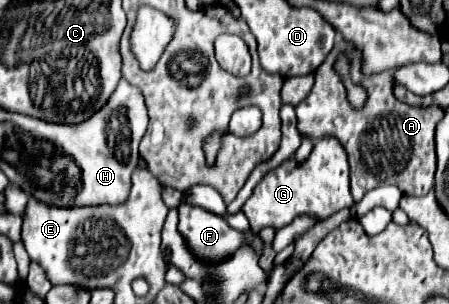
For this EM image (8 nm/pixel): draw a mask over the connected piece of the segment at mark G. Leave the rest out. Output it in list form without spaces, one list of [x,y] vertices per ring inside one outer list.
[[[321,138],[317,140],[311,156],[303,166],[297,166],[295,160],[287,160],[273,172],[269,172],[259,186],[255,188],[253,196],[245,202],[243,212],[249,220],[253,232],[259,232],[265,226],[285,228],[293,218],[301,214],[309,214],[317,220],[325,220],[341,208],[351,208],[355,204],[351,190],[349,190],[349,164],[347,154],[337,142],[337,138]]]

